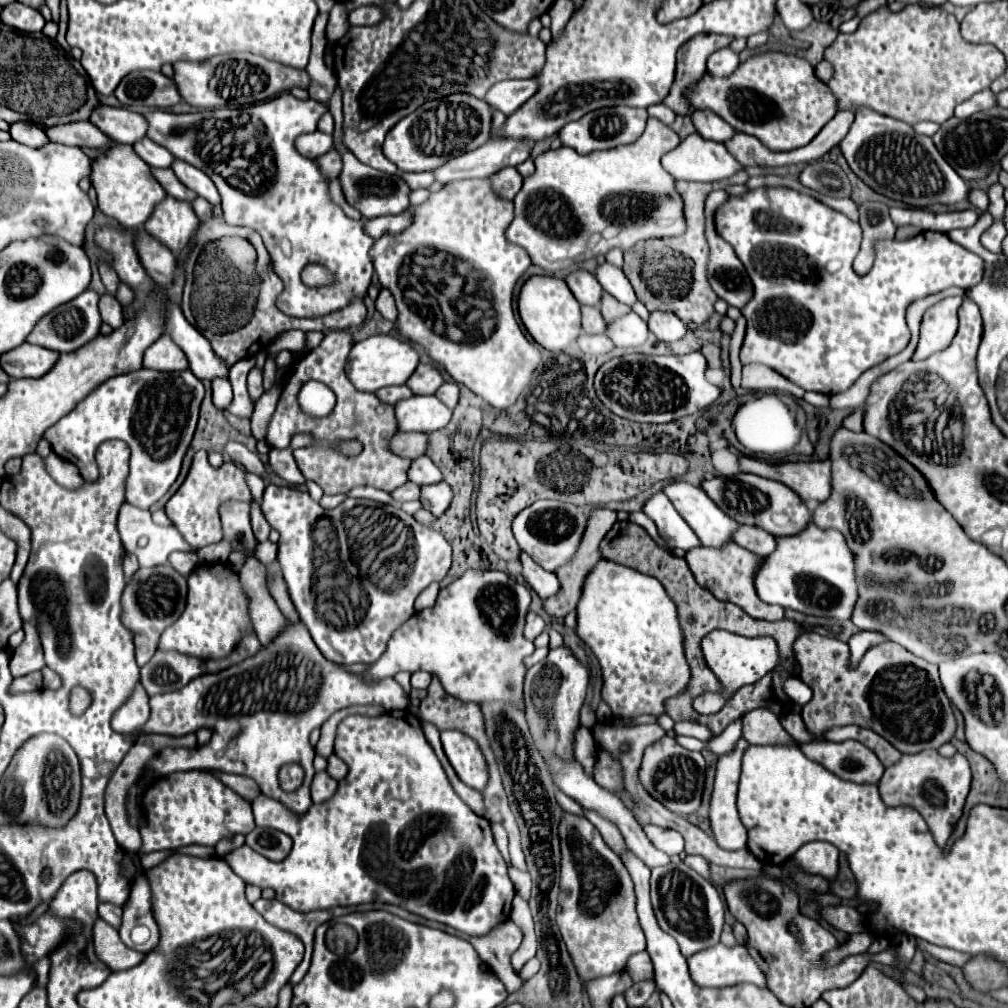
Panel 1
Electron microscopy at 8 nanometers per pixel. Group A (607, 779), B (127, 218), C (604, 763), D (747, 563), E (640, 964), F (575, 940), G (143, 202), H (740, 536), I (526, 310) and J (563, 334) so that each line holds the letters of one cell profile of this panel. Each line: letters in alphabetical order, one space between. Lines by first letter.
A C
B G
D
E
F
H
I J

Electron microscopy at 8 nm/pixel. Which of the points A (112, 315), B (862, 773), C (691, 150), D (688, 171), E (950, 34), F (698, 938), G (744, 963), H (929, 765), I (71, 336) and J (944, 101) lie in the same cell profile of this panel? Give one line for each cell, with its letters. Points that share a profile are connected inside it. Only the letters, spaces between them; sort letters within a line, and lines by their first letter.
A
B
C D
E J
F
G
H
I

